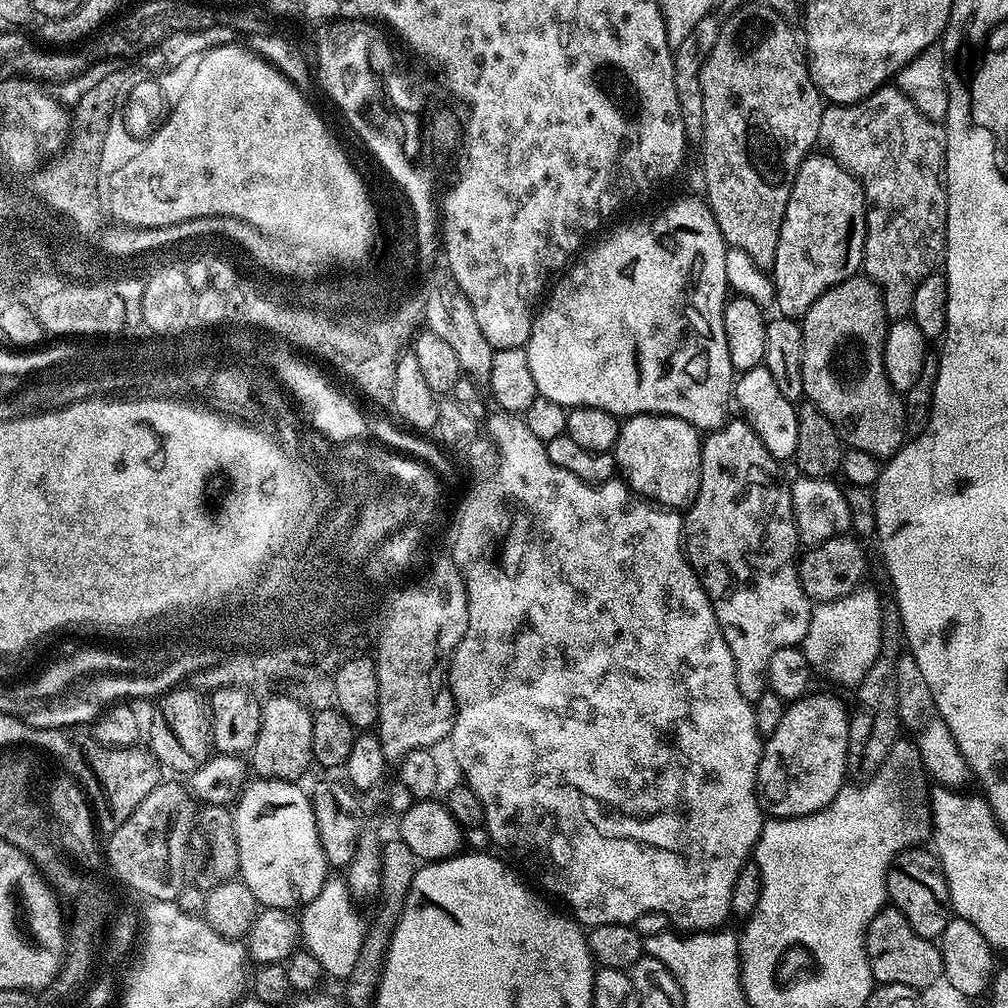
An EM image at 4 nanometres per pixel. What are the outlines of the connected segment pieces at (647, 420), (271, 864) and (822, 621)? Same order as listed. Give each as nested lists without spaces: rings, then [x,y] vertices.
[[[630,416],[620,425],[614,449],[616,467],[637,496],[669,510],[684,510],[698,494],[701,443],[701,433],[695,426],[677,416]]]
[[[256,778],[244,784],[232,808],[234,838],[238,842],[239,879],[250,886],[257,905],[266,908],[300,910],[318,896],[319,890],[330,877],[328,859],[322,850],[322,842],[318,842],[312,801],[309,793],[303,792],[300,786],[296,782]]]
[[[868,586],[844,596],[841,600],[825,600],[812,609],[810,626],[802,647],[813,669],[822,668],[832,679],[855,686],[882,655],[882,625],[879,600]]]

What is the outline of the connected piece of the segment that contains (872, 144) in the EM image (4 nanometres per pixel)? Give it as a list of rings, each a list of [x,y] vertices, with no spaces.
[[[885,86],[871,92],[864,100],[859,100],[856,104],[833,104],[825,107],[820,123],[821,145],[828,144],[827,151],[836,163],[852,175],[861,188],[864,190],[864,202],[866,211],[864,213],[864,263],[862,265],[863,275],[869,280],[873,280],[882,294],[884,309],[889,321],[909,319],[912,303],[914,302],[914,290],[918,290],[918,282],[926,278],[932,272],[941,267],[944,258],[944,248],[948,244],[948,189],[946,187],[946,177],[944,175],[944,134],[946,128],[943,123],[926,118],[918,110],[918,106],[903,92],[901,88],[895,86]]]

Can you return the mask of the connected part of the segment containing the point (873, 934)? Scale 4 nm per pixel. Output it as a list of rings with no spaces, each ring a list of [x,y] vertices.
[[[885,906],[872,919],[866,930],[864,949],[870,962],[872,979],[877,985],[901,984],[917,990],[923,990],[942,976],[944,963],[940,957],[940,949],[931,940],[923,940],[906,922],[906,918],[898,909]]]

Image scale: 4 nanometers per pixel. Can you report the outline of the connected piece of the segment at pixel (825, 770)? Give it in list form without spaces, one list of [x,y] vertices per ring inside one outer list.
[[[801,696],[791,701],[778,722],[778,730],[762,744],[756,775],[756,794],[769,817],[809,816],[838,795],[848,774],[849,713],[830,696]]]

